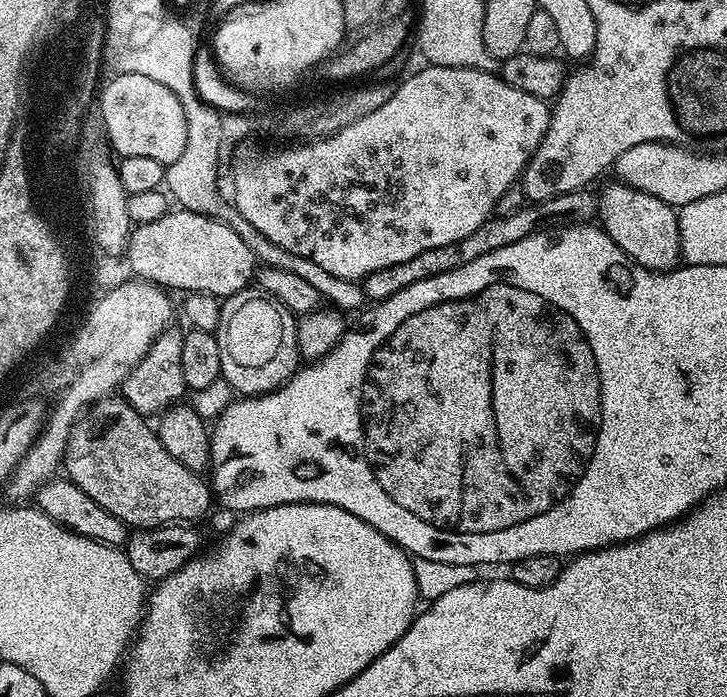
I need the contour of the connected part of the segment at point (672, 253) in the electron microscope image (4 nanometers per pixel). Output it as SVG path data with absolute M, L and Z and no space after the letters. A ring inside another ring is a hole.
M611 182L598 192L598 220L606 234L614 238L614 242L638 266L648 268L651 272L671 272L681 263L680 255L680 217L677 209L662 202L662 198L654 198L654 194L646 194L642 190L634 190L634 186Z

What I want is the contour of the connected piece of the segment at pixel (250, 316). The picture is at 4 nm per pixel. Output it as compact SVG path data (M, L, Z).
M249 286L227 297L220 305L220 327L218 339L222 354L222 370L220 375L223 383L228 383L241 397L264 396L275 388L281 388L289 380L296 369L301 367L302 357L296 341L297 317L293 316L278 298L256 286Z

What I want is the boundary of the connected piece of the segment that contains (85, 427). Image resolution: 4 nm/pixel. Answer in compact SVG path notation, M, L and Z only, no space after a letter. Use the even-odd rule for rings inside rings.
M120 394L97 400L77 420L64 451L62 468L67 479L80 487L103 510L120 519L132 530L160 528L163 524L197 522L196 520L207 514L208 507L213 507L214 504L214 493L209 481L182 466L182 462L177 462L168 453L166 446L162 446L156 436L155 427L145 417L140 416L138 410L134 410L134 406L130 406L130 402Z

